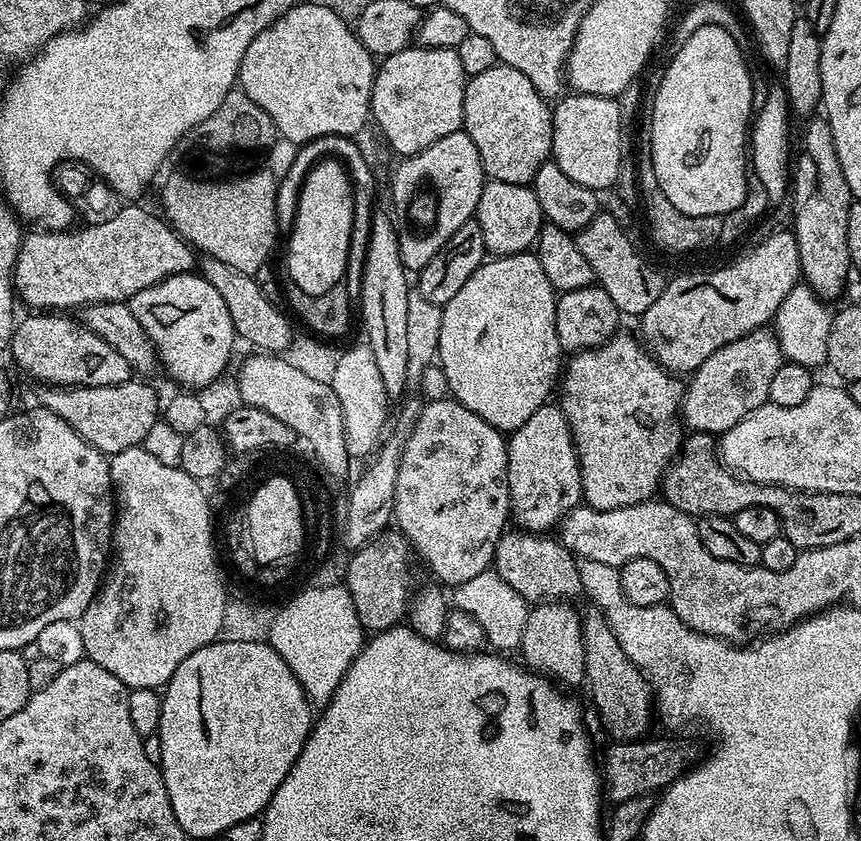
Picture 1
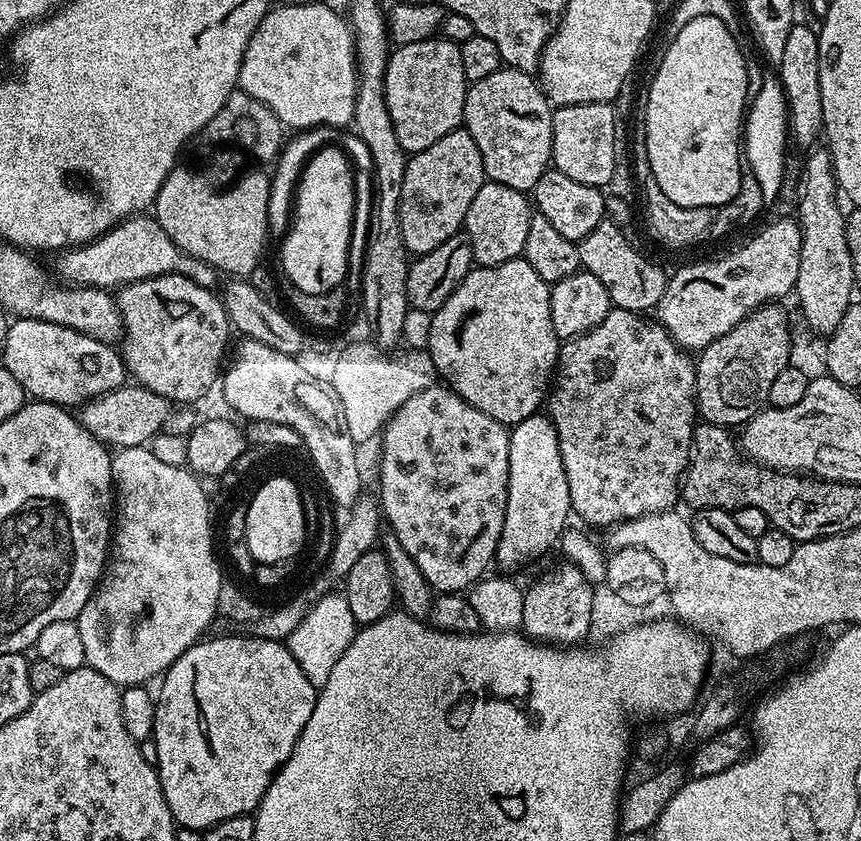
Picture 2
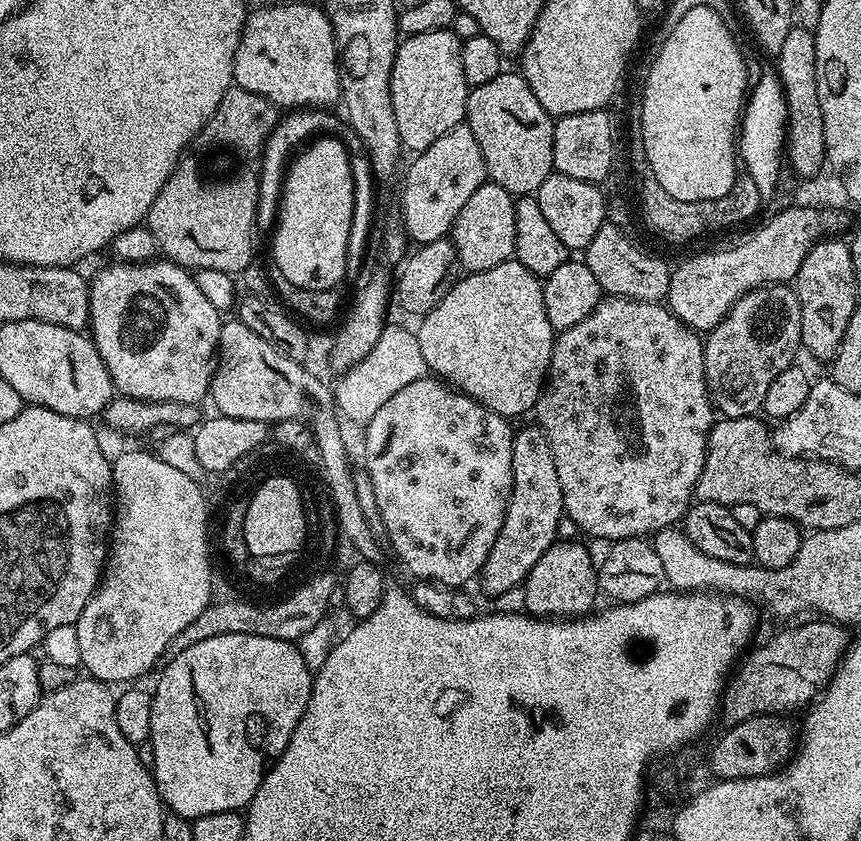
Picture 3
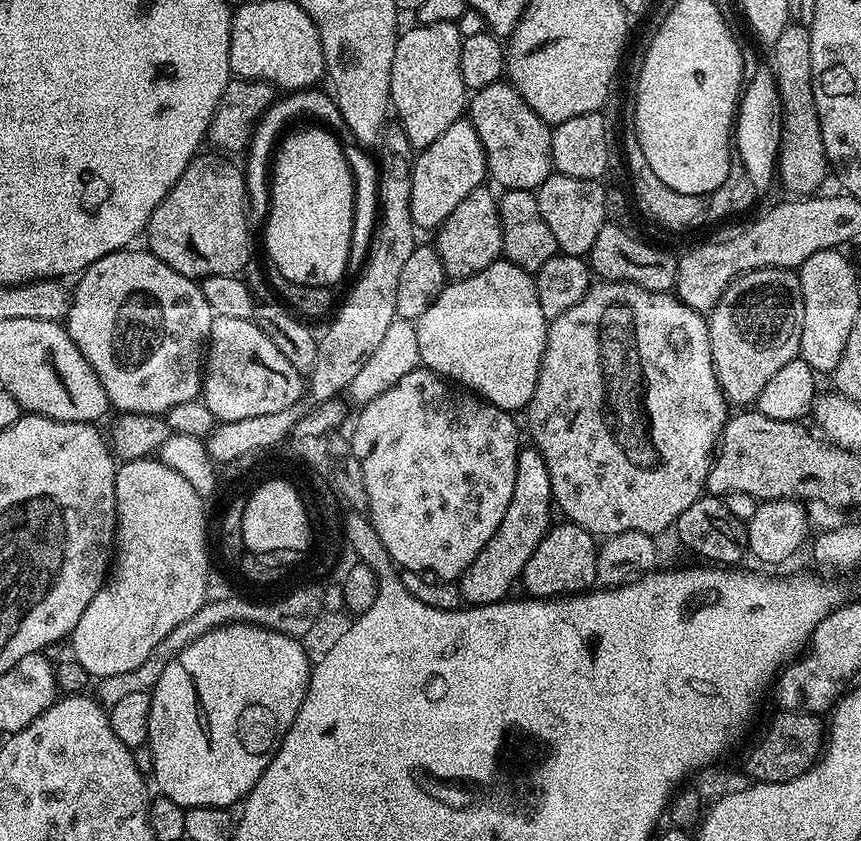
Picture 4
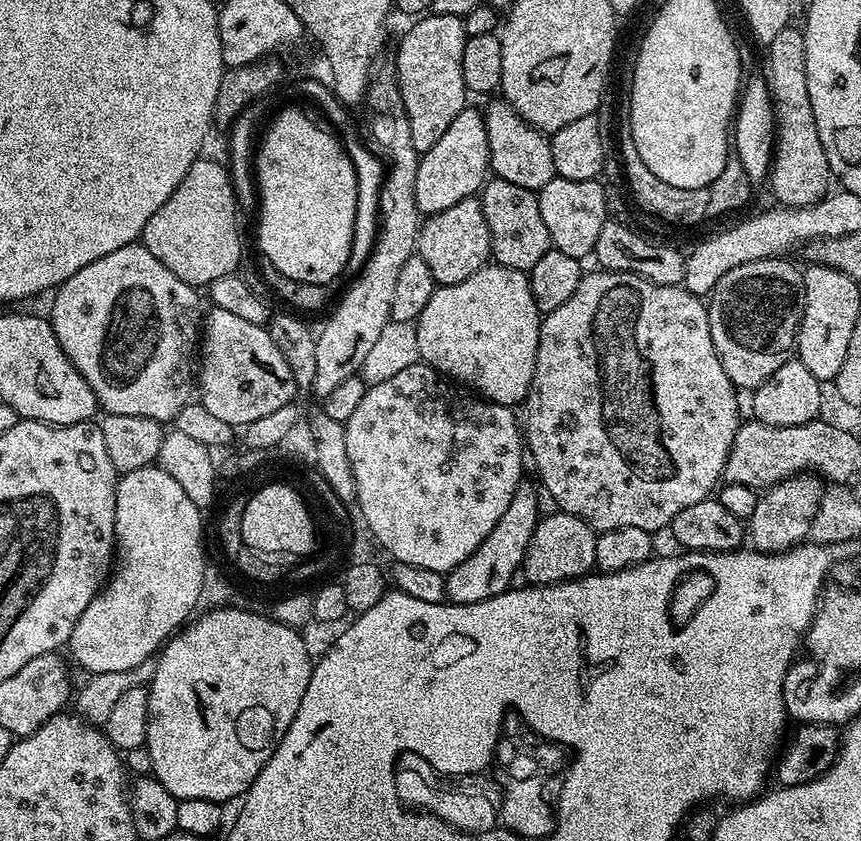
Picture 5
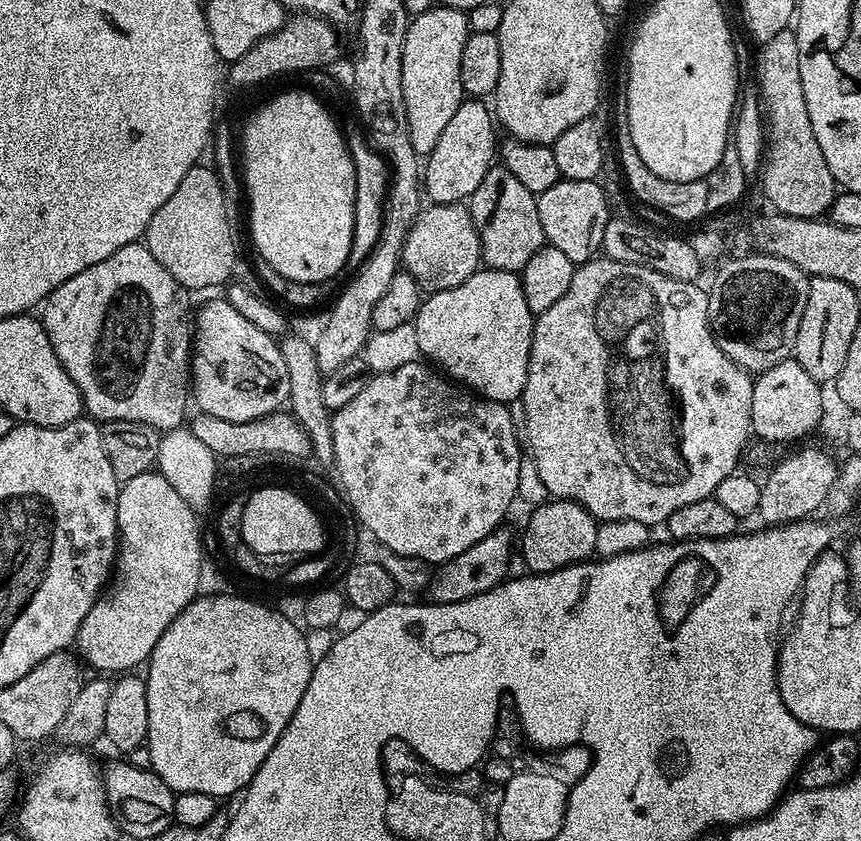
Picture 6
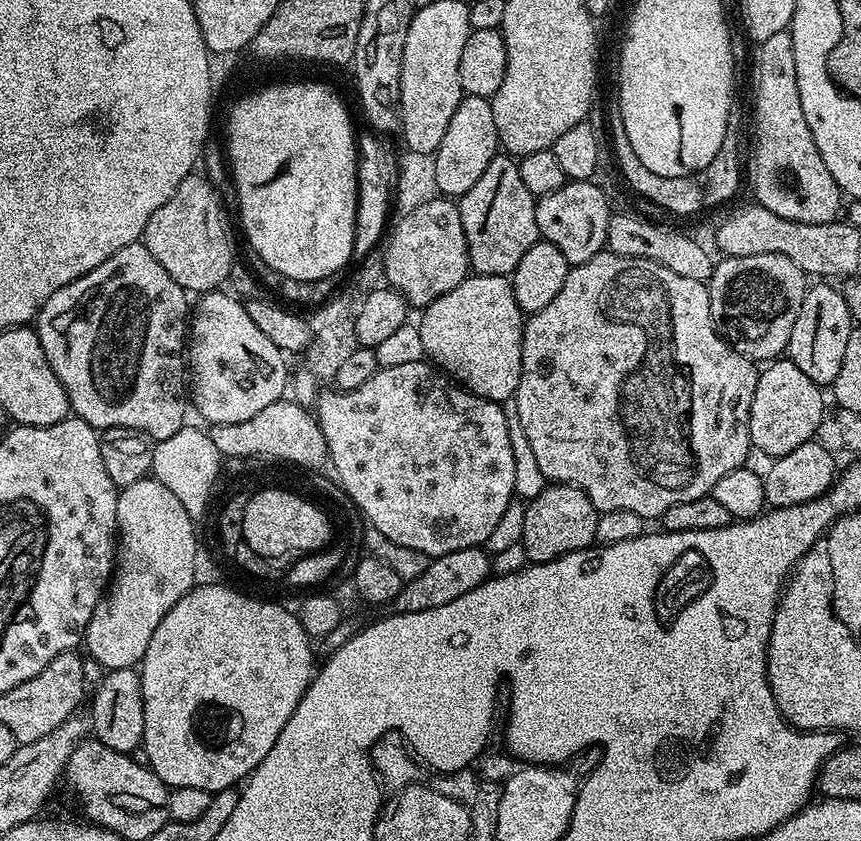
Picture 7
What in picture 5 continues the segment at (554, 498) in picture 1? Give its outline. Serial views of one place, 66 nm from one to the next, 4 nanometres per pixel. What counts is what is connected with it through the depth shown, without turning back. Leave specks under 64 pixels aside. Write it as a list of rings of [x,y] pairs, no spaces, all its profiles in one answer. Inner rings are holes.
[[[521,482],[516,487],[516,493],[512,495],[510,506],[506,506],[506,514],[498,518],[498,526],[486,534],[482,546],[474,550],[458,566],[446,573],[444,577],[444,595],[450,604],[473,604],[474,602],[486,602],[486,598],[494,598],[498,594],[507,592],[513,587],[512,580],[521,571],[524,555],[530,546],[530,538],[536,529],[536,523],[540,521],[540,507],[536,497],[538,488],[535,483]]]

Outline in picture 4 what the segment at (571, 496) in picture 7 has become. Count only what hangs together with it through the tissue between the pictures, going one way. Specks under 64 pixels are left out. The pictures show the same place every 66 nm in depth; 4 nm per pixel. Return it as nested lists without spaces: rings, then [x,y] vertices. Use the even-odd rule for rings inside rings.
[[[556,522],[548,529],[548,533],[538,542],[538,550],[530,554],[530,562],[526,562],[522,577],[522,588],[529,597],[551,600],[558,596],[574,596],[577,592],[587,592],[596,584],[596,550],[597,537],[591,536],[582,526],[571,522]]]

